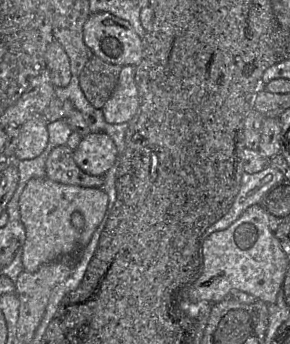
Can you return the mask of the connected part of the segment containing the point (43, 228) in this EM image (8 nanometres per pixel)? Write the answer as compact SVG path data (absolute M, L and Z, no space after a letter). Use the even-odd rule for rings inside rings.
M47 177L30 179L19 199L21 221L26 232L22 246L24 270L36 272L47 263L79 254L89 244L102 222L108 202L108 194L103 188L66 185ZM75 212L81 213L84 217L82 228L76 228L72 223L72 215Z

